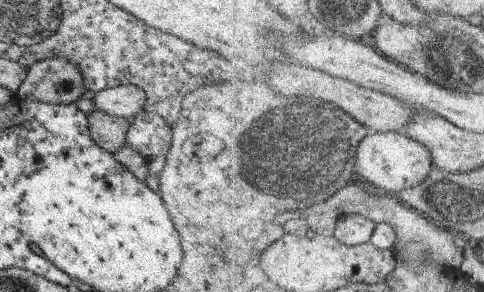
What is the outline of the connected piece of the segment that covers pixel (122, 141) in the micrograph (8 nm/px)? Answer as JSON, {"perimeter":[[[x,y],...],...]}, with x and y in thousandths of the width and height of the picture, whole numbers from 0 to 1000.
{"perimeter":[[[196,373],[180,390],[186,469],[215,517],[238,524],[260,493],[267,414]]]}

